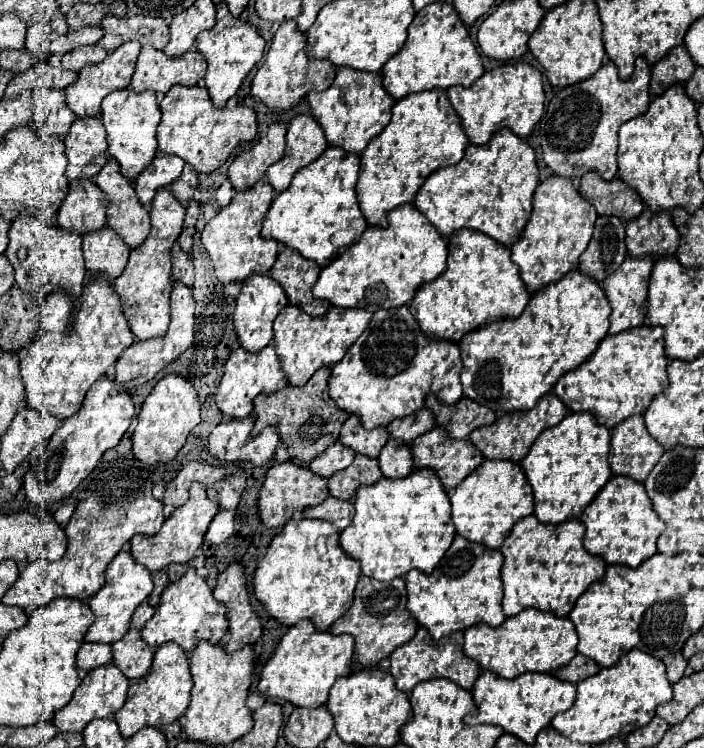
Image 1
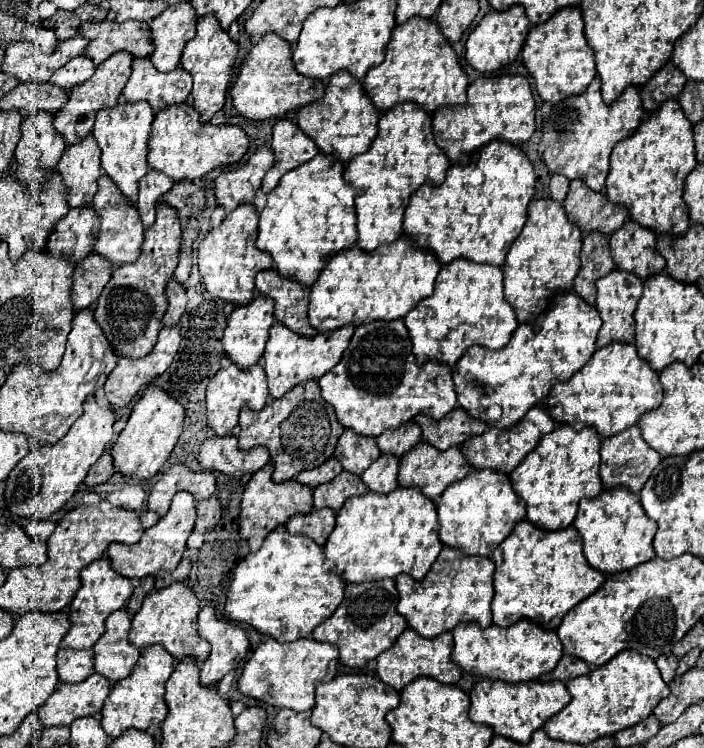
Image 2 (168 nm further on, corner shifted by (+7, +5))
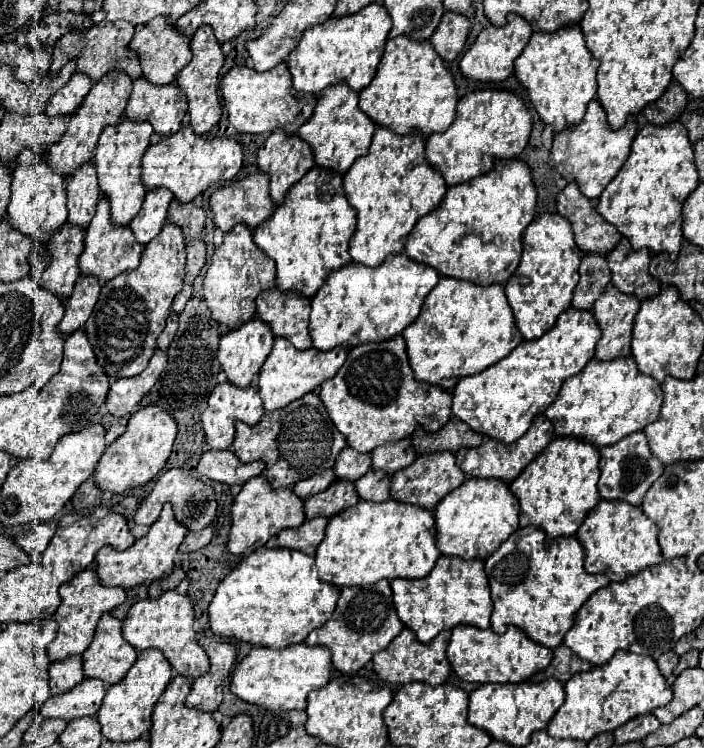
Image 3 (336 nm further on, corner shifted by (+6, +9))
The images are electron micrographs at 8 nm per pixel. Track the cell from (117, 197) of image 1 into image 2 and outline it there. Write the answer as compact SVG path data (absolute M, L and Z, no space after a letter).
M101 177L99 179L99 189L93 197L93 209L95 213L101 217L99 223L99 235L95 239L93 245L93 253L105 257L111 265L119 267L119 265L127 265L131 261L137 261L139 251L141 251L141 243L143 243L143 225L139 219L139 213L135 207L131 207L119 193L119 189L113 185L113 181L109 181L109 177Z

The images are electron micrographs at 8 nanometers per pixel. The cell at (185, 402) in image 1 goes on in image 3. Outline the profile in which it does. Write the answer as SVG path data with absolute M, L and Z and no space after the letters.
M150 403L146 407L140 407L136 413L132 413L126 431L112 445L108 445L106 453L102 455L94 473L98 487L102 491L128 493L132 487L140 487L150 479L154 479L170 457L176 433L178 433L178 425L174 417L168 411L164 411L160 405Z

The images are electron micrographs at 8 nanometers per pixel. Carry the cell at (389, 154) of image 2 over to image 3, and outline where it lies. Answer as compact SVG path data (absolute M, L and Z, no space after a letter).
M378 127L374 131L370 151L366 155L358 157L354 161L354 165L346 171L344 191L346 191L348 203L356 209L356 217L358 217L356 233L350 239L350 257L352 257L352 261L362 263L366 267L376 267L388 255L396 255L396 253L404 251L404 241L408 239L416 221L420 217L424 217L426 213L430 213L432 209L436 209L438 203L442 201L442 197L446 193L446 181L436 171L436 167L432 167L428 163L426 153L424 153L424 145L426 145L426 137L422 137L422 133L398 135L392 129Z

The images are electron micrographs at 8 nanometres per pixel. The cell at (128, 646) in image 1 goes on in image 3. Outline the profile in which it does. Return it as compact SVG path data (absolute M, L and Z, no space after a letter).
M106 613L82 657L86 677L96 677L108 685L114 685L136 663L138 651L132 649L132 645L122 637L122 621L112 613Z

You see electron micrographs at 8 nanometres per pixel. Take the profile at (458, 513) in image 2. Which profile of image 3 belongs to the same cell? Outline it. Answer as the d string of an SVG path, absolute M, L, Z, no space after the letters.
M466 479L458 489L448 493L434 509L438 547L442 555L462 559L488 559L494 549L518 529L520 501L506 481L500 479Z

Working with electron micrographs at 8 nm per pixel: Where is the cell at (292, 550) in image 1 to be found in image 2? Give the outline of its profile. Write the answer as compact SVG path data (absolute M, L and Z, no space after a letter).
M283 527L273 531L261 545L259 551L249 553L233 571L233 581L227 591L227 603L223 607L223 617L229 621L251 625L255 631L273 637L275 641L289 643L307 637L317 625L333 615L333 611L343 601L345 581L331 571L325 561L325 551L313 539L305 535L289 535Z

